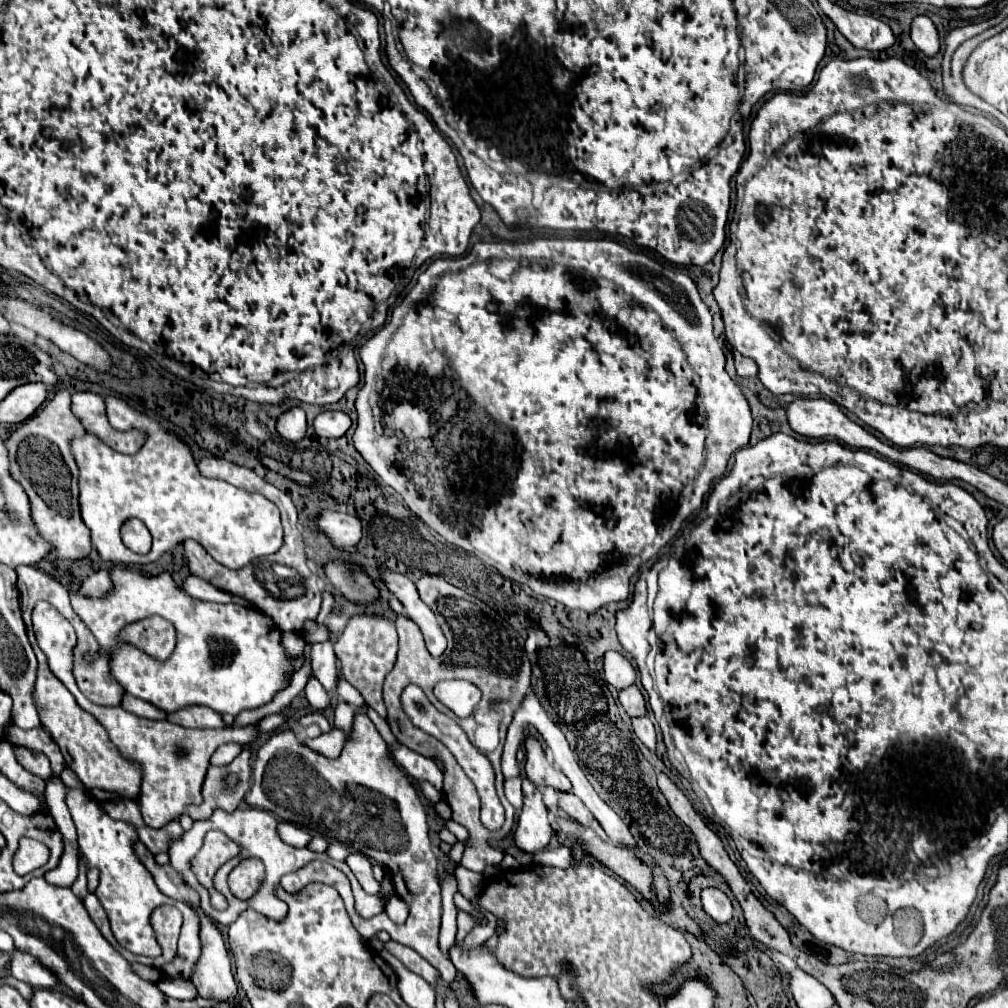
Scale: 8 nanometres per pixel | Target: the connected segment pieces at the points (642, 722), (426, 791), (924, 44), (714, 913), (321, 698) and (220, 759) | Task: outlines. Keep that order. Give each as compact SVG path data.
M646 716L646 718L634 718L632 720L632 726L634 726L634 734L642 740L642 744L648 748L648 750L656 750L656 734L654 734L654 724L652 720Z
M423 782L420 784L420 789L424 797L431 803L436 803L441 800L442 793L438 792L432 784L429 782Z
M926 16L914 18L910 36L912 36L914 44L916 44L928 58L934 58L934 56L938 54L938 50L940 50L940 36L938 36L938 30L936 30L936 26L932 24L930 18L926 18Z
M706 888L706 890L702 890L702 906L704 906L704 912L716 924L726 924L732 918L732 902L718 888Z
M314 676L308 680L304 688L304 693L310 705L315 707L315 709L322 711L329 707L330 698L323 686L314 678Z
M236 742L222 744L222 746L212 754L210 764L212 764L212 766L226 766L226 764L230 764L240 752L242 752L242 746L236 744Z

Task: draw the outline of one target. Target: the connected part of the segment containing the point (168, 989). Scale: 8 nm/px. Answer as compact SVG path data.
M158 980L156 986L162 994L170 998L178 998L178 1000L190 1000L198 994L190 980Z

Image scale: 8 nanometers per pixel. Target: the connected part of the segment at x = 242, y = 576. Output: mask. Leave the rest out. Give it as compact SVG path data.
M202 458L198 462L198 470L206 478L220 478L220 480L236 486L236 488L258 492L258 494L270 498L270 502L274 502L282 512L284 546L272 556L258 558L258 560L250 562L248 566L244 566L240 570L230 570L230 568L218 564L196 540L186 540L184 550L186 550L190 572L194 576L200 576L200 578L212 582L220 590L226 590L234 596L240 596L240 598L246 598L246 600L254 602L268 618L272 618L272 622L282 632L296 632L296 634L302 632L304 622L314 620L318 616L320 604L322 604L322 594L320 594L320 588L318 588L318 576L308 568L306 542L304 542L304 536L298 528L298 510L292 504L290 496L286 492L280 492L278 488L274 488L266 480L262 480L252 470L248 470L244 466L238 466L238 464L232 464L224 458Z

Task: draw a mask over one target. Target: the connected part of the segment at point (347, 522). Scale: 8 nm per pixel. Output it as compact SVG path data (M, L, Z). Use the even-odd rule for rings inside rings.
M334 510L318 512L318 528L328 536L332 546L346 554L358 552L358 542L362 538L360 520L352 514L342 514Z

